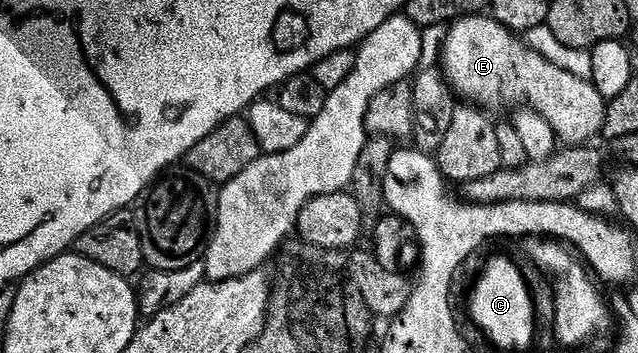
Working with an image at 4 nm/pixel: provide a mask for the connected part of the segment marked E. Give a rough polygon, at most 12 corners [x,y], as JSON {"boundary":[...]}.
{"boundary":[[491,16],[451,23],[439,65],[488,112],[537,110],[569,147],[603,131],[590,80]]}

